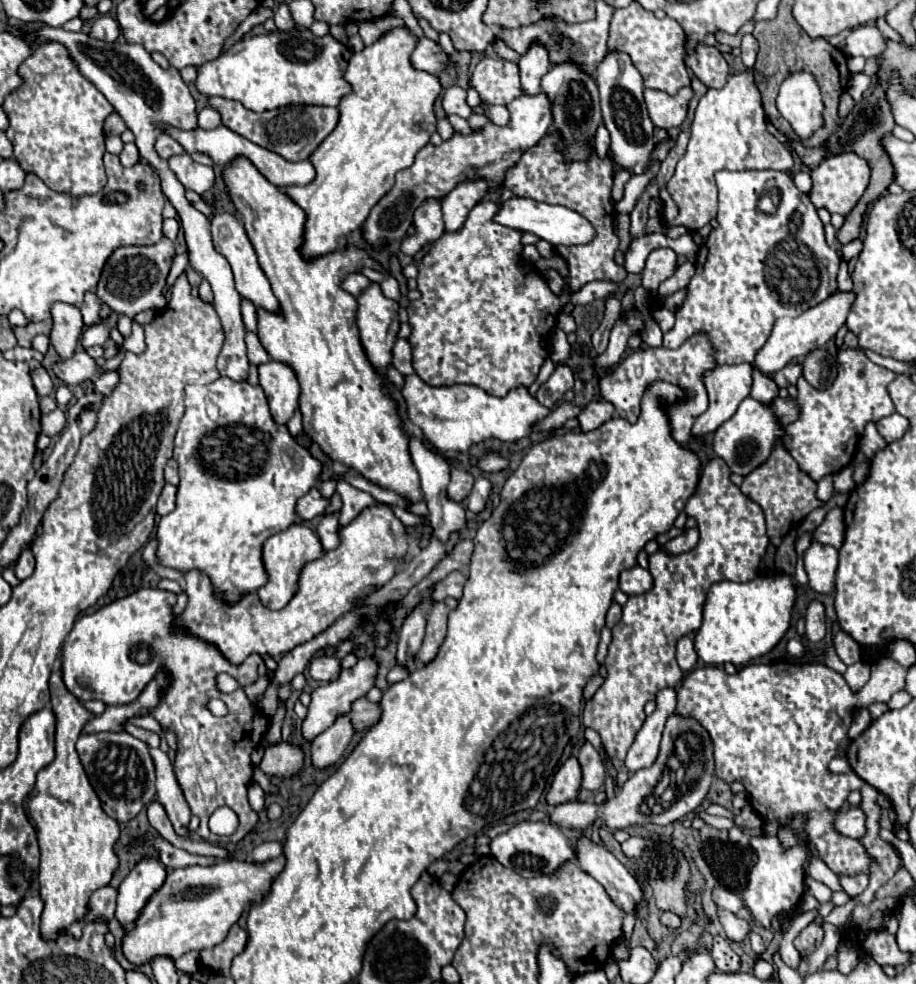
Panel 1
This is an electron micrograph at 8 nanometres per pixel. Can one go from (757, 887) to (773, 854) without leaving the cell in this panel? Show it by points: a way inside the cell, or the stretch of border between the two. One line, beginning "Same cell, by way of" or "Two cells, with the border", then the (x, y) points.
Same cell, by way of (763, 872)

